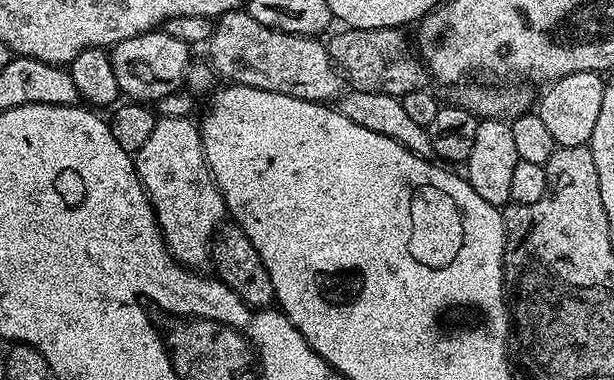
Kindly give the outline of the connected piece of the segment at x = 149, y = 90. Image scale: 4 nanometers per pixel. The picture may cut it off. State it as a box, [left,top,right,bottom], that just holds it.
[110,30,190,102]

